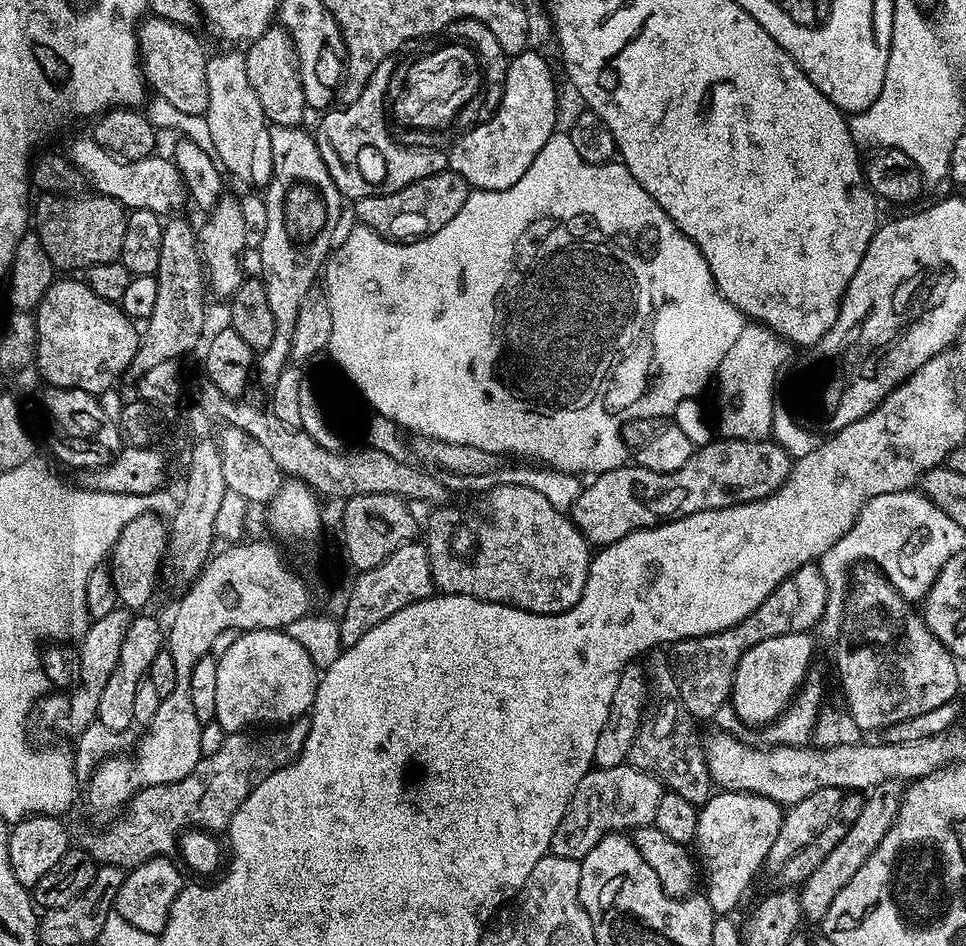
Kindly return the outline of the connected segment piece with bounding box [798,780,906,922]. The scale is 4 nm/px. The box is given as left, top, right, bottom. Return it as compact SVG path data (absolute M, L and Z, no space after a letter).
M891 780L882 782L865 795L862 814L858 814L857 821L849 826L846 838L842 838L842 842L838 842L838 846L834 846L834 850L826 854L826 862L822 862L822 866L818 866L818 870L814 870L814 874L810 874L810 878L806 878L804 883L799 885L800 915L805 921L824 921L830 910L830 902L838 898L838 890L842 890L842 886L846 886L846 882L850 882L850 878L854 878L854 874L862 870L862 862L866 862L866 858L874 854L890 826L896 821L905 791L905 785L901 781Z

